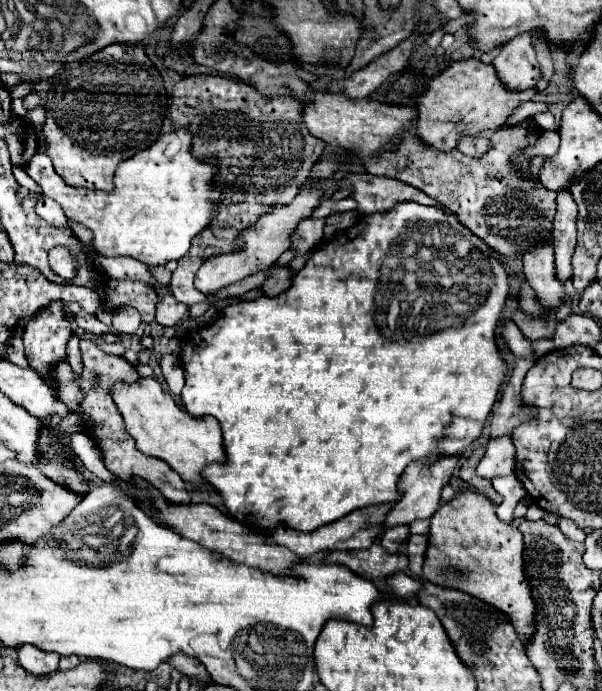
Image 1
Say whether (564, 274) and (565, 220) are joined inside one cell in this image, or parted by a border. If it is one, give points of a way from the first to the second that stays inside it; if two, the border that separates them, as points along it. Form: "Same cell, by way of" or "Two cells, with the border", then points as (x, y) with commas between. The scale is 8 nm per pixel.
Same cell, by way of (566, 237)

